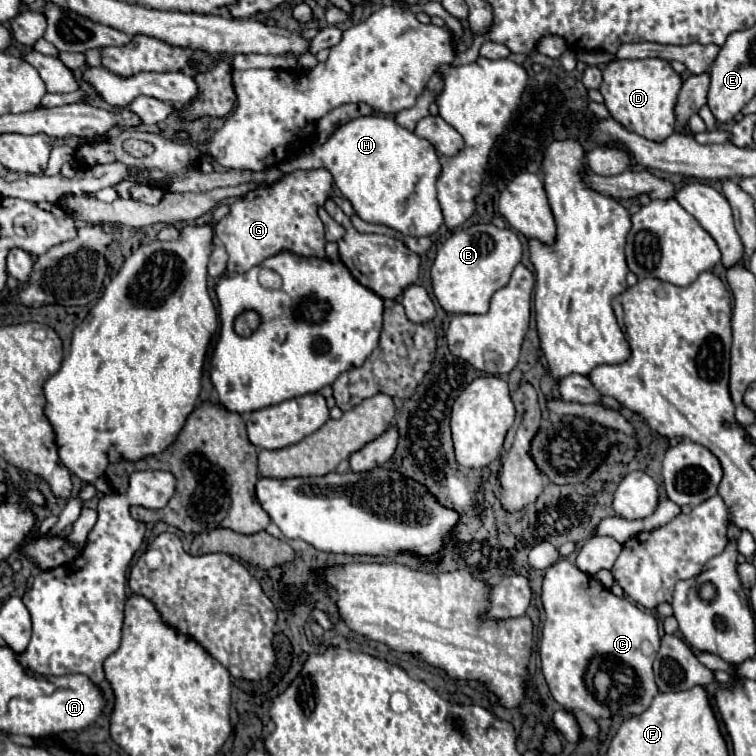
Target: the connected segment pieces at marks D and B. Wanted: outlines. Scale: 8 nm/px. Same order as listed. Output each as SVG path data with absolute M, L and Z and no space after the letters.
M615 59L603 67L603 83L599 87L609 115L625 129L651 139L665 141L675 133L675 103L681 89L681 77L663 59Z
M477 223L477 225L471 225L467 229L453 233L445 241L445 245L437 251L437 257L435 257L433 267L431 267L433 291L435 291L439 305L447 313L487 313L493 293L507 285L515 265L521 261L521 253L523 253L523 247L521 247L519 237L511 229L499 229L493 223L487 223L487 225Z

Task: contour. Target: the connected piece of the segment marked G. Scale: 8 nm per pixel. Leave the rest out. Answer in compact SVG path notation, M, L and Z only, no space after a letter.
M309 169L309 171L293 171L283 175L275 183L267 187L255 187L245 197L237 199L231 205L229 215L225 215L217 223L217 239L225 245L229 253L227 271L229 273L245 273L247 269L261 265L267 257L279 253L281 249L289 249L297 255L305 257L321 257L325 259L325 235L323 223L317 215L317 207L321 207L329 195L333 195L333 177L327 169Z

